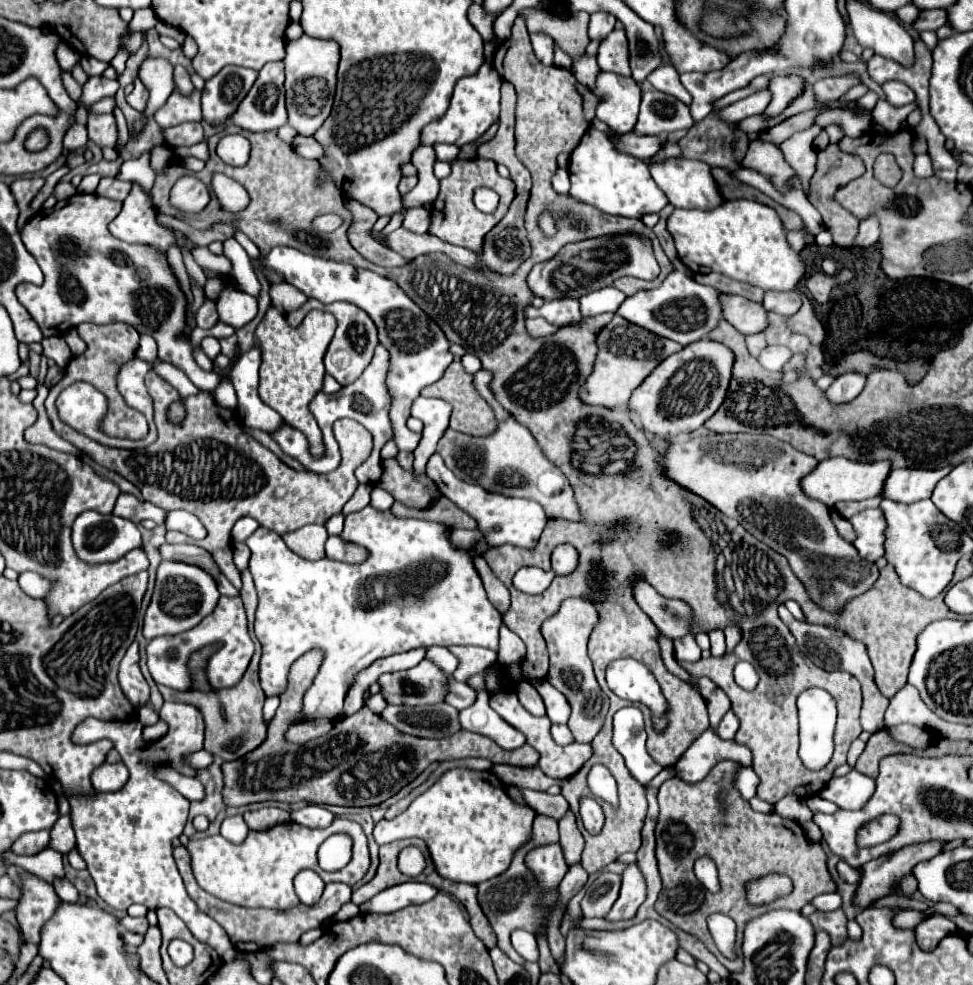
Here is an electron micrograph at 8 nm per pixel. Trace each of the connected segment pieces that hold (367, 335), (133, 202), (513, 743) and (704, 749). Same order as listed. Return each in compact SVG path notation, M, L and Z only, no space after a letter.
M308 300L300 310L290 312L290 314L286 316L288 324L290 324L292 328L296 328L296 326L304 320L304 316L306 316L310 310L324 310L324 312L334 314L338 326L336 326L336 334L334 334L334 338L332 338L332 344L328 346L326 358L324 358L326 372L332 374L342 386L352 384L352 382L362 374L362 370L370 364L370 360L372 360L374 348L376 348L376 344L378 344L378 338L376 338L376 326L372 324L370 316L368 316L364 310L356 308L354 304L348 304L348 302L320 304L318 300Z
M132 182L132 188L122 204L122 212L108 224L108 230L122 242L148 244L160 254L168 252L172 246L180 248L176 234L156 224L152 198L138 182Z
M485 690L478 692L478 698L472 706L460 710L460 726L470 732L478 732L484 736L490 736L496 744L500 744L506 750L518 748L526 742L522 732L516 732L508 722L504 722L490 706L488 706L490 694Z
M708 728L676 762L676 776L686 782L700 782L714 764L726 759L750 766L752 756L746 746L740 746L734 740L722 740L712 728Z

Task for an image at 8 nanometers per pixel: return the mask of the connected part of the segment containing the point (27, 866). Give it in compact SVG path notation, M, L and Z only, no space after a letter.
M42 850L38 856L14 856L12 852L4 852L2 858L8 858L10 864L16 864L26 872L44 878L44 882L50 886L54 886L56 878L64 878L62 854L56 850Z

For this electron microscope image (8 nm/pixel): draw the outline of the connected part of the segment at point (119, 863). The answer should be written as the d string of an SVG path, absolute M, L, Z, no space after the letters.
M164 702L160 718L170 724L170 730L156 742L146 742L142 738L142 724L138 720L104 722L98 718L86 718L72 732L72 742L96 742L102 738L112 740L114 748L120 752L130 770L126 786L118 792L98 792L88 798L68 796L72 808L70 816L78 840L76 850L84 858L88 872L96 882L98 896L110 908L126 910L130 904L142 904L152 910L160 906L172 908L200 942L206 942L220 954L224 962L230 962L236 954L236 948L230 944L222 926L198 910L196 902L188 896L172 858L172 838L178 838L184 830L190 800L186 800L170 784L156 780L152 774L154 766L172 766L186 776L196 774L194 768L180 762L180 756L202 750L204 718L192 704L172 702Z

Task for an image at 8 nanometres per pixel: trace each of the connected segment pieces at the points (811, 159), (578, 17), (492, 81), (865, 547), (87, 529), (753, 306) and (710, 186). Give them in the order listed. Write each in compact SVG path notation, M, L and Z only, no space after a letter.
M812 126L808 130L796 132L788 140L780 144L780 150L786 158L786 162L798 172L802 180L804 194L808 194L808 182L816 170L816 148L814 148L814 138L822 132L820 126Z
M525 8L520 10L518 15L524 18L529 32L543 32L546 36L550 36L572 60L578 60L584 56L586 46L590 42L586 34L588 22L590 22L588 12L574 12L572 18L568 20L560 20L548 9L541 11Z
M484 62L482 68L476 74L460 78L456 82L454 96L452 96L448 112L438 122L430 122L422 130L422 144L434 146L434 144L446 142L446 144L464 146L464 144L470 144L470 142L478 140L494 122L498 122L498 114L500 114L500 84L502 84L502 78L496 74L494 66L488 64L488 62Z
M880 508L864 510L850 518L850 524L856 530L856 540L852 542L860 554L860 558L868 558L868 562L876 562L882 554L884 542L884 516Z
M86 510L72 524L72 544L74 544L76 554L86 564L108 564L108 562L120 560L130 550L140 548L142 538L140 538L140 530L134 522L118 518L114 514L100 514L100 512Z
M720 294L720 306L722 306L722 318L744 336L762 332L768 326L766 310L762 308L762 304L750 302L742 296Z
M650 158L650 172L658 188L668 196L670 204L676 208L700 208L700 210L712 210L718 204L722 204L722 198L718 194L718 188L714 184L714 178L710 174L710 166L700 160L686 160L686 158Z

